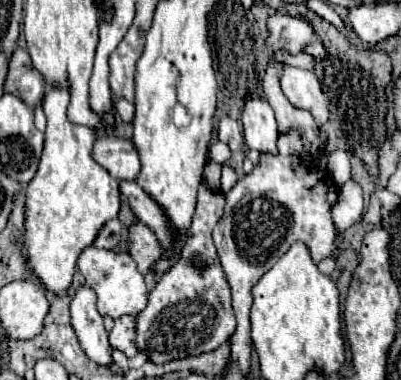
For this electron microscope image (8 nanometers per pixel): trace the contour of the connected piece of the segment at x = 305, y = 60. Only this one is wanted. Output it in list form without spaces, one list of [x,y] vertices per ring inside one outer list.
[[[283,51],[273,53],[275,59],[279,59],[283,65],[293,65],[293,67],[301,67],[307,71],[313,71],[315,65],[315,57],[309,53],[299,53],[299,55],[283,55]]]

